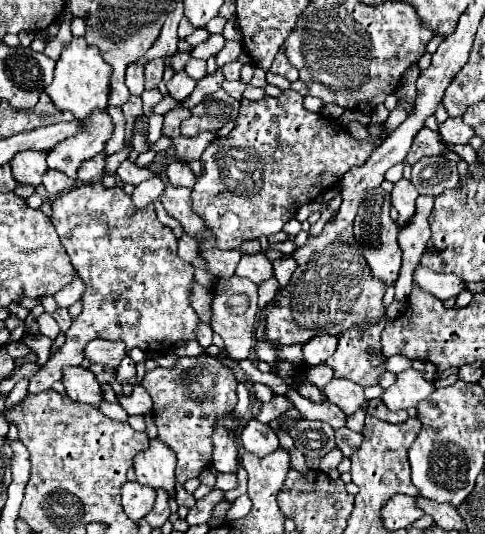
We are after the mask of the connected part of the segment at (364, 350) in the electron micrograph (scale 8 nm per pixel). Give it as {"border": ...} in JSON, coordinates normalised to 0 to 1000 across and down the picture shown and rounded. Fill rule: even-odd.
{"border":[[[790,592],[781,607],[761,610],[757,618],[720,614],[699,629],[699,648],[691,663],[674,674],[687,689],[689,708],[715,708],[740,723],[769,723],[781,712],[781,700],[794,697],[794,667],[786,663],[786,618],[794,614],[798,596]],[[765,670],[781,670],[786,685],[769,689]]]}

